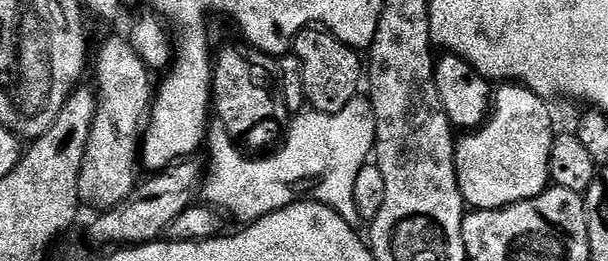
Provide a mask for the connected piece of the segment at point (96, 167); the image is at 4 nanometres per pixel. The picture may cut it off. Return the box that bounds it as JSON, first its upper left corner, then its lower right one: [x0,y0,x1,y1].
[78,38,154,212]

